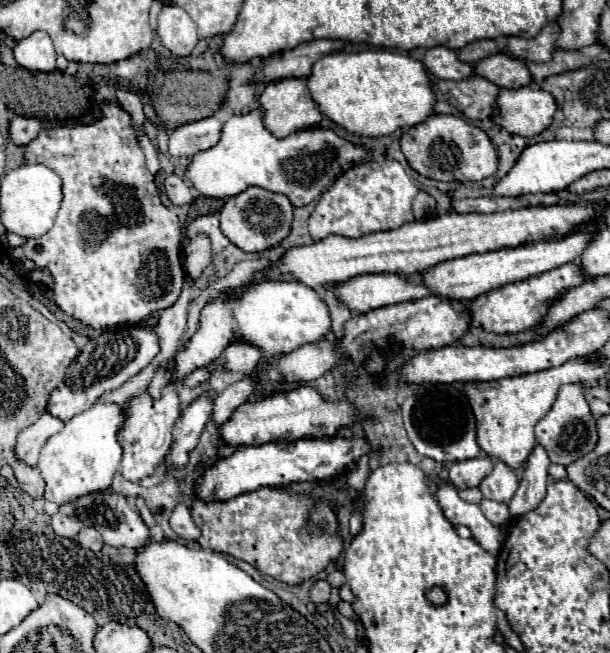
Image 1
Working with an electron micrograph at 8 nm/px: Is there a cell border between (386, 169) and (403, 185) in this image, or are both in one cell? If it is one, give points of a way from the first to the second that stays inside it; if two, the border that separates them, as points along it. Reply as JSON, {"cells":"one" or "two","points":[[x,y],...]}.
{"cells":"one","points":[[401,175]]}

